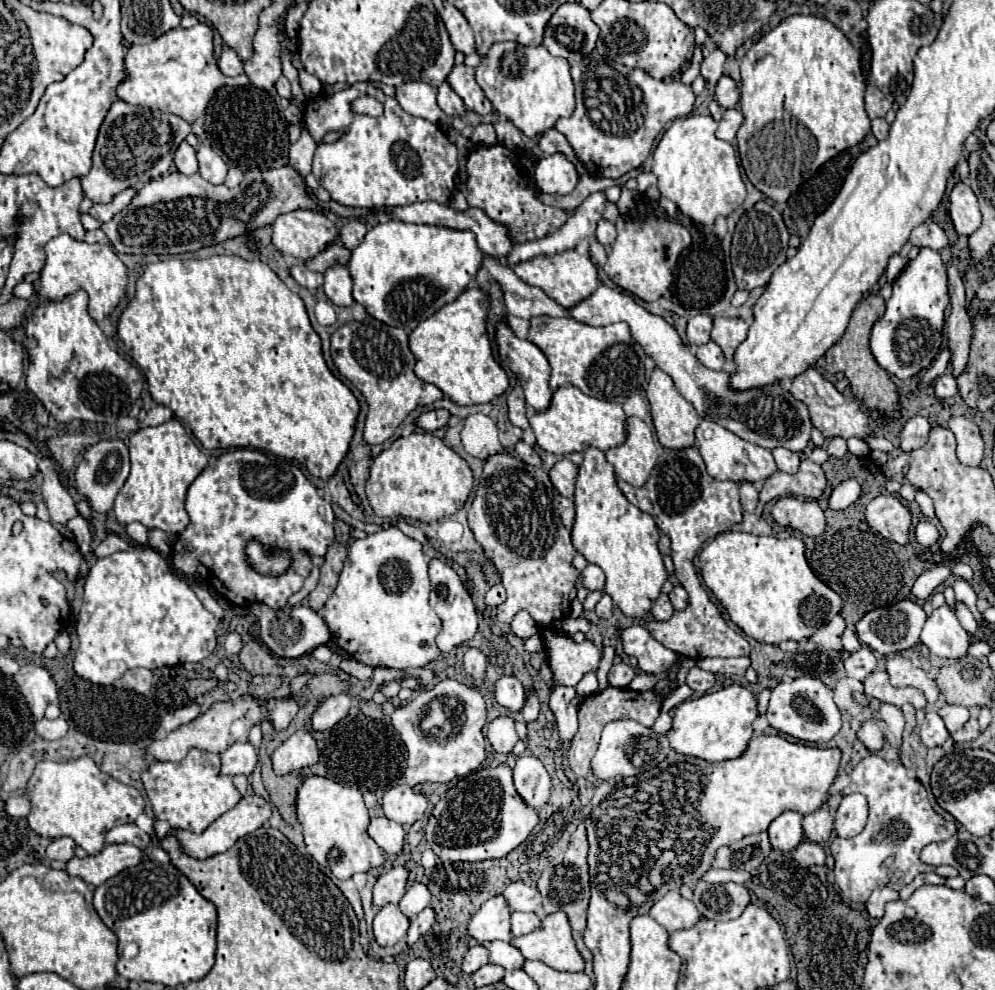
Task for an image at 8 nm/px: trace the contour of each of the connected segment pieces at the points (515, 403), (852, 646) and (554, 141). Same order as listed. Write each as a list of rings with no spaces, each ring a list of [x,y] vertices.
[[[519,385],[509,393],[507,405],[509,405],[511,423],[521,427],[521,429],[527,429],[529,421],[527,421],[527,415],[525,415],[525,397],[523,397],[523,389]]]
[[[847,627],[845,631],[843,631],[843,635],[841,635],[841,645],[843,645],[843,651],[849,651],[849,653],[853,653],[853,651],[857,651],[861,645],[859,645],[859,639],[857,639],[857,635],[855,635],[855,631],[851,629],[851,627]]]
[[[549,129],[549,131],[545,131],[545,133],[539,137],[539,149],[541,149],[541,151],[547,151],[547,153],[563,153],[569,161],[581,165],[579,159],[575,157],[571,145],[567,143],[565,135],[561,135],[557,129]]]

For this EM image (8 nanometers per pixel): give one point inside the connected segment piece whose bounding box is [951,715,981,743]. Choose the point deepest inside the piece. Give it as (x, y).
(971, 730)

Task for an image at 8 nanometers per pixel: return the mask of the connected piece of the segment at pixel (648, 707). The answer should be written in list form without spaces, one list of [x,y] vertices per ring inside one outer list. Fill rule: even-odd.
[[[659,681],[651,691],[643,691],[643,693],[635,693],[631,689],[619,689],[619,687],[607,687],[603,693],[593,693],[589,695],[581,707],[579,707],[579,731],[577,735],[573,737],[573,743],[569,747],[569,751],[565,753],[567,757],[567,763],[571,767],[571,771],[577,775],[577,777],[587,777],[589,775],[589,765],[591,765],[591,757],[595,755],[597,751],[597,745],[599,745],[599,735],[601,735],[601,729],[611,723],[611,721],[617,721],[617,719],[633,719],[645,727],[651,727],[659,715],[659,709],[661,709],[661,701],[665,699],[663,695],[659,695],[657,691],[667,687],[669,681]]]

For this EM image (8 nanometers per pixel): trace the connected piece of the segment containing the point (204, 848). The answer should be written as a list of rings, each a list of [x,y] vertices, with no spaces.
[[[249,795],[249,797],[243,797],[233,809],[229,809],[225,815],[221,815],[217,821],[213,821],[203,833],[195,835],[191,831],[183,831],[183,829],[169,829],[167,835],[173,835],[177,841],[179,841],[179,847],[185,855],[189,857],[195,857],[195,859],[209,859],[217,853],[225,853],[229,847],[233,847],[233,843],[241,837],[245,837],[247,833],[259,829],[267,819],[271,817],[271,805],[259,797],[259,795]]]

